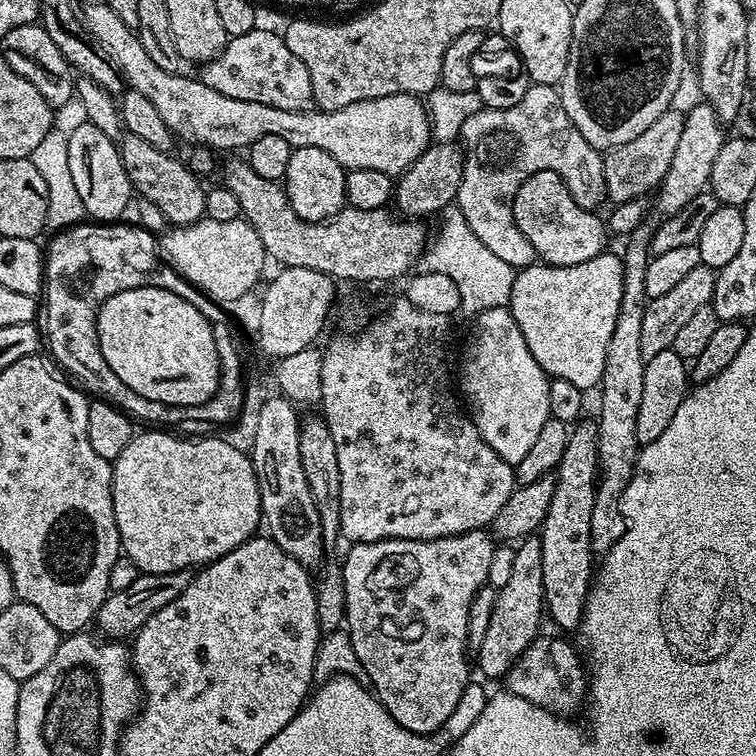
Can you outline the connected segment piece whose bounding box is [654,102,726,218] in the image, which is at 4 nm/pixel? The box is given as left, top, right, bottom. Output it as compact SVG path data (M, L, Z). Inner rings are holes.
M697 102L692 109L684 112L682 139L674 150L674 159L670 162L670 170L666 178L662 178L655 189L657 217L673 216L686 206L699 192L708 188L710 170L714 170L714 158L718 158L718 150L722 150L726 139L725 125L721 124L718 114L709 104Z

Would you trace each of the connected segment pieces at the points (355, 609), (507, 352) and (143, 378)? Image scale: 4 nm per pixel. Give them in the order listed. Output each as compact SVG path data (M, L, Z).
M481 530L433 540L379 540L352 544L344 556L344 564L342 563L345 590L344 618L349 642L353 644L354 654L361 662L367 683L390 714L390 718L394 718L398 726L406 726L406 730L419 736L431 737L432 732L438 731L455 714L456 707L459 706L460 699L468 688L468 619L472 616L472 603L475 602L480 587L487 582L488 575L492 572L492 544L494 545L493 537L487 531Z
M511 308L482 310L475 313L473 320L476 321L460 356L458 388L472 403L470 415L486 446L500 460L515 466L526 458L550 418L550 377L538 366L534 354L530 354L530 346L526 346Z
M142 286L106 298L96 315L96 329L106 366L110 366L130 390L142 394L143 398L153 399L169 409L183 410L205 404L220 387L220 355L211 322L204 316L203 308L190 306L186 298L178 298L178 294L168 288Z

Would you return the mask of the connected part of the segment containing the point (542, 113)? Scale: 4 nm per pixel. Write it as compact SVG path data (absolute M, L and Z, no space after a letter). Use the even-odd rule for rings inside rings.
M529 83L522 102L517 102L515 106L510 106L506 110L481 107L480 111L470 114L470 118L466 118L466 122L460 131L459 139L462 141L464 169L462 170L462 186L458 186L458 194L454 201L455 207L459 208L460 213L466 218L466 222L470 222L470 230L474 230L474 234L478 234L478 239L482 242L482 246L486 246L486 250L491 250L496 257L502 258L502 262L510 262L512 268L517 270L529 268L532 264L537 263L538 260L534 246L530 246L530 242L526 242L522 230L518 230L518 226L512 220L512 199L518 190L518 186L522 186L522 182L526 182L529 172L537 172L538 170L550 170L553 172L558 177L562 187L572 195L574 202L578 202L578 206L596 210L599 209L600 203L605 203L604 156L594 146L590 146L590 142L586 142L586 138L582 138L582 134L578 134L578 126L574 126L574 122L570 122L570 114L566 114L566 110L562 106L559 91L551 84Z

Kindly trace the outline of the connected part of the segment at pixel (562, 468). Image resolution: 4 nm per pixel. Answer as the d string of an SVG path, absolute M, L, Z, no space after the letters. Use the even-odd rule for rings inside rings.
M581 419L568 433L566 450L562 462L555 470L554 498L550 498L550 510L546 510L544 525L540 527L538 539L542 546L542 586L547 619L552 619L560 628L579 629L584 617L584 603L588 600L588 589L592 587L594 575L594 553L590 546L590 517L594 514L594 498L600 459L596 449L596 425L591 419Z

